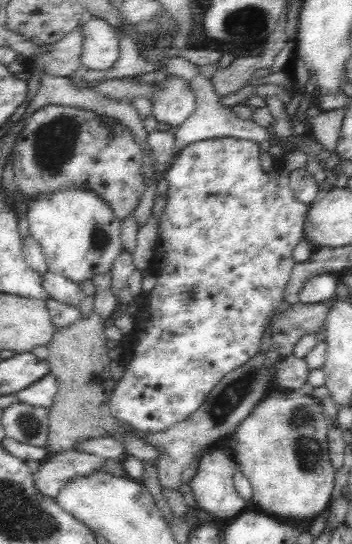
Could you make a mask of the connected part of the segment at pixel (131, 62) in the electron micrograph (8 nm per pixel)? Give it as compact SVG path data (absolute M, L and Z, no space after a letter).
M125 36L119 37L119 60L117 64L108 71L90 71L84 68L72 75L85 80L106 80L106 78L134 78L140 74L146 74L158 69L163 69L160 65L150 63L140 58L137 45Z

